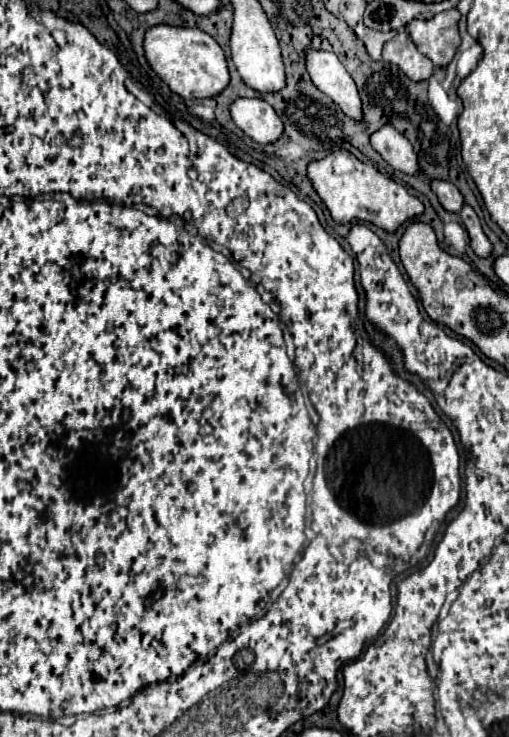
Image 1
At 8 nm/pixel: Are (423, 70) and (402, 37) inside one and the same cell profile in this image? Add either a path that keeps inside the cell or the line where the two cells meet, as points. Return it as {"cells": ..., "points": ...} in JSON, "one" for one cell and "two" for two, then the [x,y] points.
{"cells":"one","points":[[416,57]]}

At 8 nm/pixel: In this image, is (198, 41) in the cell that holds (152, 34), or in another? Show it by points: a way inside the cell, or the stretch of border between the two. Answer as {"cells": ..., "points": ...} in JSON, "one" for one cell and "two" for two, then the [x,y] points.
{"cells":"one","points":[[176,37]]}

